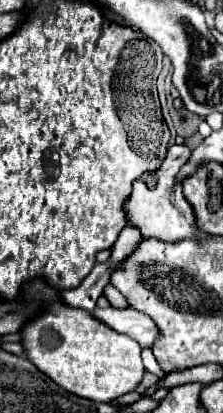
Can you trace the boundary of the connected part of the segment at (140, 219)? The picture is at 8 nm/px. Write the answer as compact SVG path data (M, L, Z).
M170 145L166 159L162 161L162 167L156 173L146 173L146 177L158 177L156 189L150 191L142 179L138 179L134 183L130 201L126 201L126 213L128 213L128 219L134 225L138 225L142 229L142 233L146 233L146 237L156 237L156 239L168 241L168 243L174 243L174 241L186 239L186 237L198 237L198 229L192 221L190 205L182 197L182 187L174 185L174 173L178 173L178 169L182 167L186 153L190 153L190 149L186 145Z

